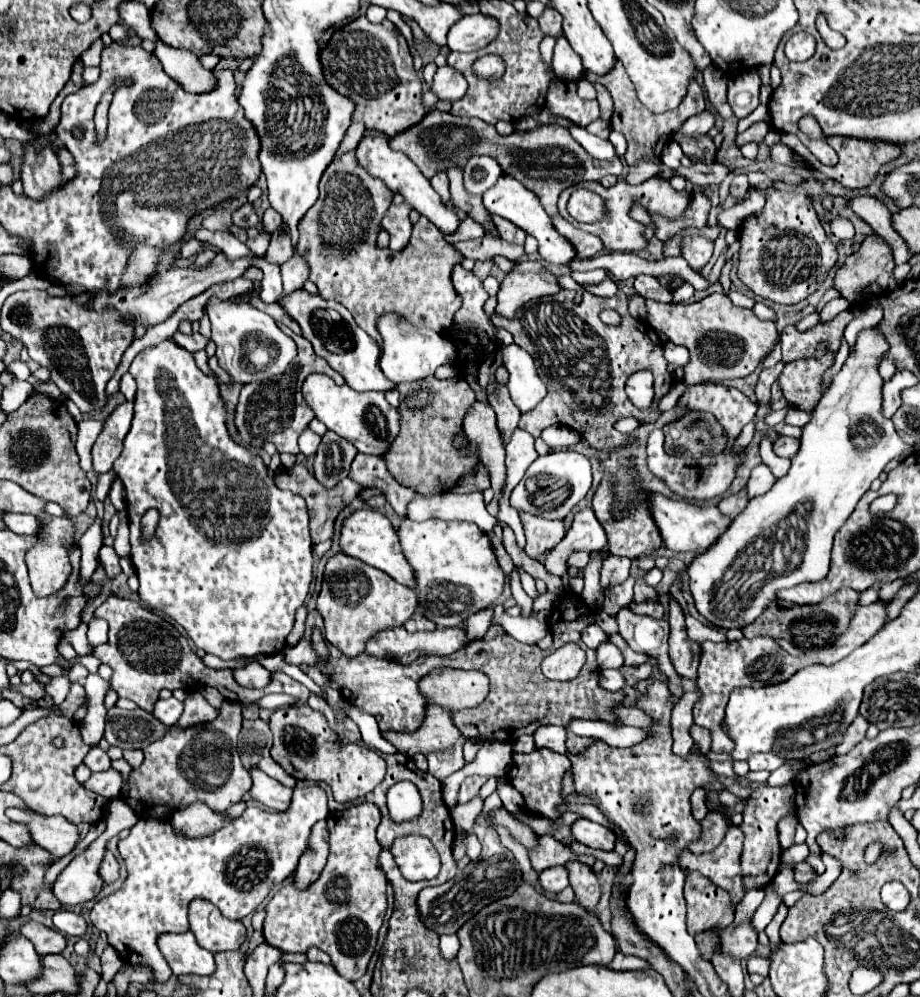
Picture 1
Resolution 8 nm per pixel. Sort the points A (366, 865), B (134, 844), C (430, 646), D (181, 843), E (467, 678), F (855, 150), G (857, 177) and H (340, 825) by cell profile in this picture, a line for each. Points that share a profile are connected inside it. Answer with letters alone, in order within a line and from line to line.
A H
B D
C
E
F G

